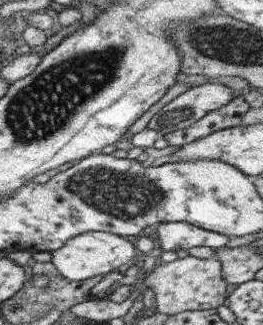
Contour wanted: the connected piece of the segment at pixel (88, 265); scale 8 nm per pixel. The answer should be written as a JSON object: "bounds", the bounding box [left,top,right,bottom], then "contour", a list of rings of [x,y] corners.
{"bounds":[50,231,135,281],"contour":[[[87,231],[69,238],[59,249],[50,252],[50,262],[58,273],[69,281],[89,279],[93,276],[105,276],[119,265],[127,267],[135,255],[135,247],[120,235],[105,231]]]}

